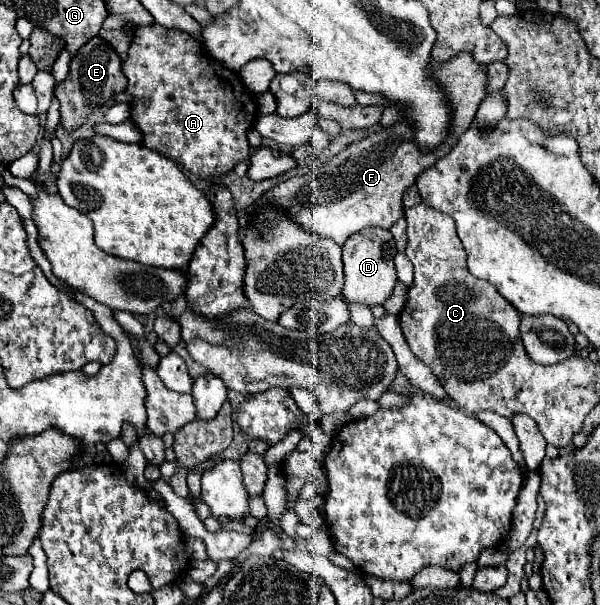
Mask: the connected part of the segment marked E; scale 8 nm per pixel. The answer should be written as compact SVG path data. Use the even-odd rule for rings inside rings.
M101 36L91 38L83 48L79 48L77 56L71 60L71 70L67 78L57 84L55 96L61 102L61 124L65 126L67 132L77 130L81 124L87 122L87 116L107 104L115 92L123 92L125 88L125 76L121 72L121 58L117 56L115 48L105 42Z

